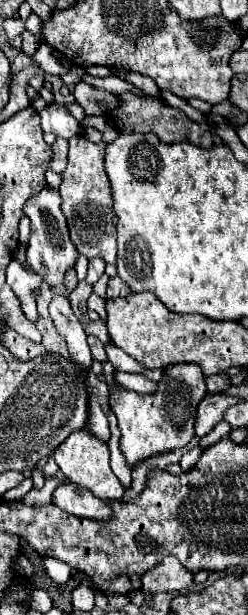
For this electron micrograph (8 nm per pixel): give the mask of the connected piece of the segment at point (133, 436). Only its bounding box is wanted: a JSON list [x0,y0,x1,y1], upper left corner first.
[109,365,205,469]

